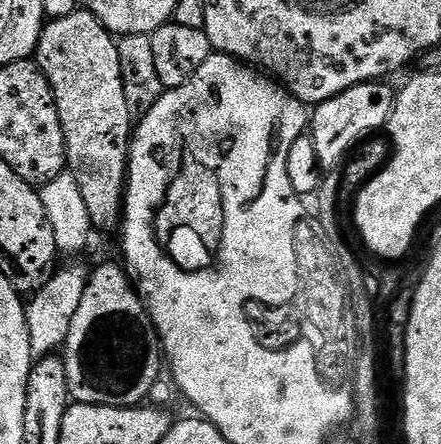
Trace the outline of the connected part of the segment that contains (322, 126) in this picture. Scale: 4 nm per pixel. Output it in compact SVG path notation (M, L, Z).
M382 80L361 82L344 92L340 92L335 98L321 102L313 111L312 137L316 144L318 162L324 168L330 168L338 161L341 163L359 143L377 135L381 131L378 129L381 126L383 129L389 123L396 94L393 89L390 91L386 85L387 83Z

